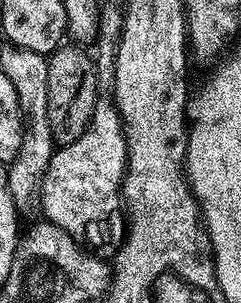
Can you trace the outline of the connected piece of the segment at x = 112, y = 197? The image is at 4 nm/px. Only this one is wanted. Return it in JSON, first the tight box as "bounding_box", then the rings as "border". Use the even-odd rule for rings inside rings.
{"bounding_box":[42,96,128,248],"border":[[[104,96],[97,97],[96,107],[94,108],[94,116],[90,120],[90,124],[86,128],[86,132],[82,132],[82,136],[78,136],[78,140],[74,140],[70,144],[59,147],[56,154],[53,156],[50,162],[50,168],[46,176],[44,177],[44,189],[42,191],[42,211],[44,210],[43,217],[47,221],[52,222],[58,228],[62,228],[69,236],[79,242],[81,246],[85,248],[96,248],[96,245],[100,242],[100,222],[104,222],[116,209],[121,209],[122,206],[122,187],[125,182],[125,171],[128,168],[128,140],[126,137],[126,129],[124,126],[124,119],[121,117],[121,111],[117,106],[117,103],[113,101],[111,97],[104,98]]]}

